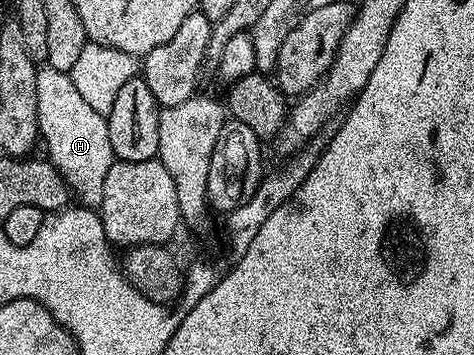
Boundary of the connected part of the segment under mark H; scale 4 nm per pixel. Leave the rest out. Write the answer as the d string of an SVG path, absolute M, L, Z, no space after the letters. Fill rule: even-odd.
M43 65L36 76L36 112L38 133L45 144L48 161L62 173L71 195L81 205L101 207L104 200L104 179L116 161L112 140L108 140L107 115L96 112L82 99L69 74Z

